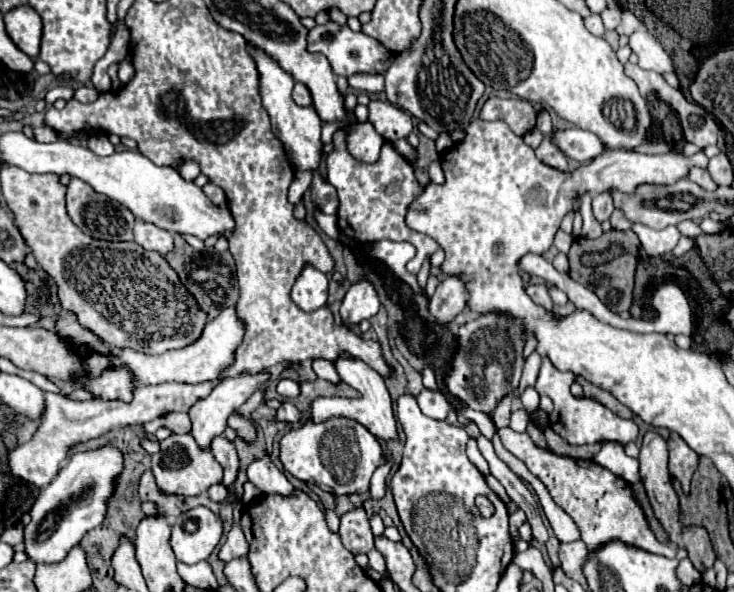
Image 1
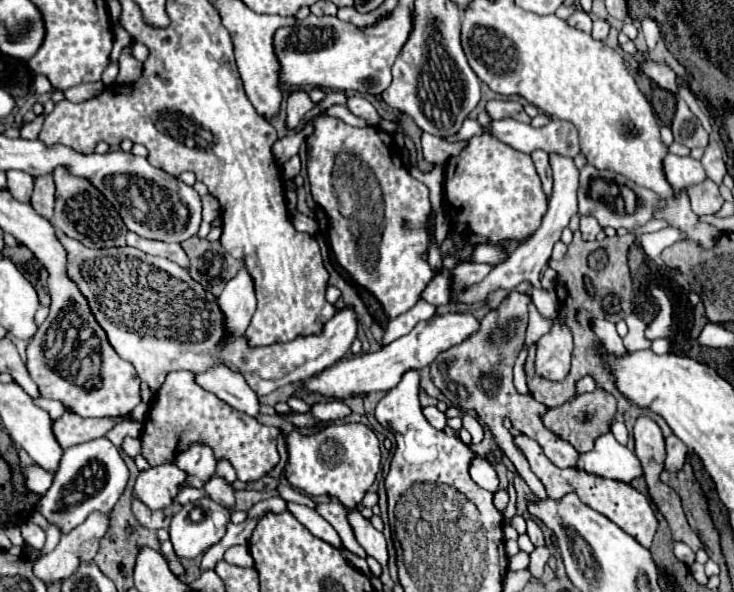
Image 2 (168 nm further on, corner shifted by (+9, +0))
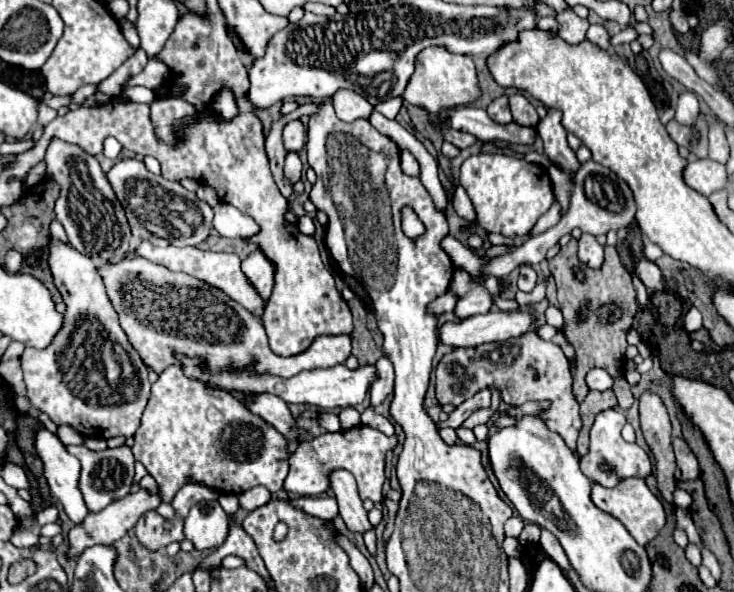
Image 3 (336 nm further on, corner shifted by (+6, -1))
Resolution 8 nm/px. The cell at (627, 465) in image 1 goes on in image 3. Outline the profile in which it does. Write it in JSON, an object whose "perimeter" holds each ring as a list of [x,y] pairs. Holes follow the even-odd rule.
{"perimeter":[[[606,409],[602,413],[596,415],[596,421],[592,425],[592,431],[590,431],[590,451],[588,455],[584,455],[580,459],[580,467],[582,467],[582,473],[592,479],[594,483],[600,483],[602,487],[616,487],[616,483],[622,479],[622,477],[644,477],[644,473],[652,473],[652,461],[650,461],[650,455],[638,447],[636,443],[626,443],[620,435],[622,427],[626,425],[626,417],[616,411],[616,409]],[[600,461],[606,461],[610,465],[616,467],[616,471],[612,473],[606,473],[606,471],[600,471]]]}

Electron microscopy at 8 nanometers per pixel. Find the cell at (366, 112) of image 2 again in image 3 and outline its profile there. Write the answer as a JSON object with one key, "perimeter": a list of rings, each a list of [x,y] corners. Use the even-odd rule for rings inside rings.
{"perimeter":[[[340,89],[336,91],[336,95],[332,97],[332,105],[336,109],[336,115],[342,121],[354,121],[354,119],[368,119],[372,113],[372,105],[358,95],[356,91],[348,91],[348,89]]]}

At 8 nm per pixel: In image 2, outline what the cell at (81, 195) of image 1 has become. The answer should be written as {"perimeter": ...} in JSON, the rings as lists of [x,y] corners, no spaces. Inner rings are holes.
{"perimeter":[[[57,168],[53,172],[57,194],[55,194],[55,216],[53,226],[67,236],[79,240],[87,248],[109,248],[109,246],[125,246],[125,234],[127,226],[123,224],[119,212],[113,208],[113,204],[97,190],[93,188],[85,178],[77,178],[65,172],[65,168]]]}

